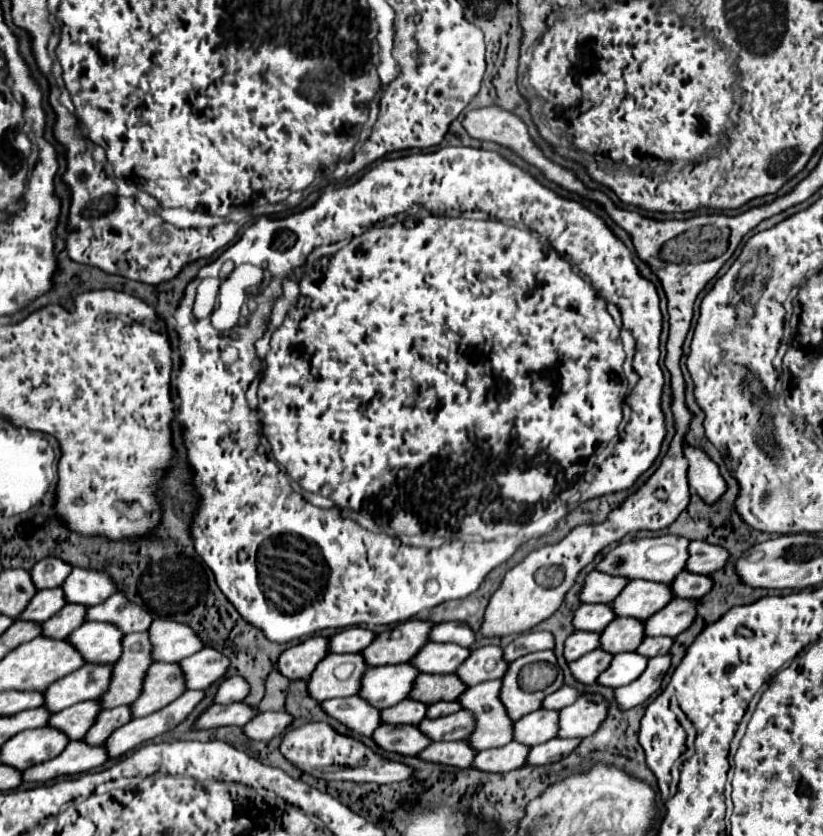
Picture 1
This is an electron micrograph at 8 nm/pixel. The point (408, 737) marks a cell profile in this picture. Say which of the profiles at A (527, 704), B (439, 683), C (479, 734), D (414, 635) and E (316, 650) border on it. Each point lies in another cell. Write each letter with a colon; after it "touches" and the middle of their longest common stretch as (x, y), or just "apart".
A: apart
B: apart
C: apart
D: apart
E: apart

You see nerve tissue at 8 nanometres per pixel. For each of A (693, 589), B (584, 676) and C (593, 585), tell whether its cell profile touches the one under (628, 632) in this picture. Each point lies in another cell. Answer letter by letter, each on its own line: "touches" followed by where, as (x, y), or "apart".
A: apart
B: touches (605, 651)
C: apart

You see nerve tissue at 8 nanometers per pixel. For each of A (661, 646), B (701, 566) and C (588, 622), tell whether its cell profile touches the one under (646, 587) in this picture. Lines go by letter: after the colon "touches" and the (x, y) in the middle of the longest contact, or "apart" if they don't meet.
A: apart
B: apart
C: touches (613, 611)

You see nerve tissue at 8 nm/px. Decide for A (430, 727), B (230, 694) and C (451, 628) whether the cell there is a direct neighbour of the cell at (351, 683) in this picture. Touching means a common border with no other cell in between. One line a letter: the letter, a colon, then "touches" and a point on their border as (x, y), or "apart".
A: apart
B: apart
C: apart

